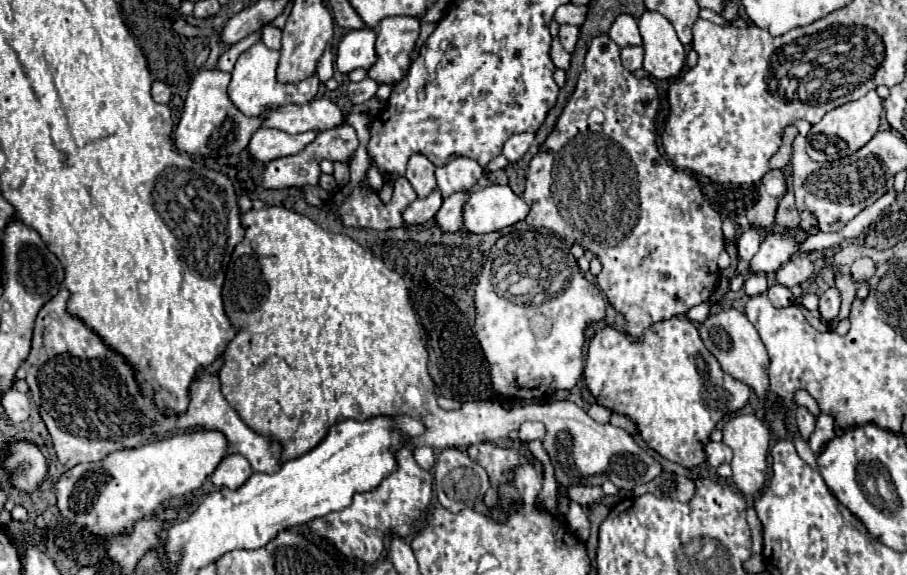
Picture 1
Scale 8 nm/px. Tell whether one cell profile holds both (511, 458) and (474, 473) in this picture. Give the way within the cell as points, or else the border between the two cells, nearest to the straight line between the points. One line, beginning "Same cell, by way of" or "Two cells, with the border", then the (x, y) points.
Two cells, with the border (464, 448), (468, 456), (474, 462), (480, 464), (488, 473), (491, 486), (483, 500)

